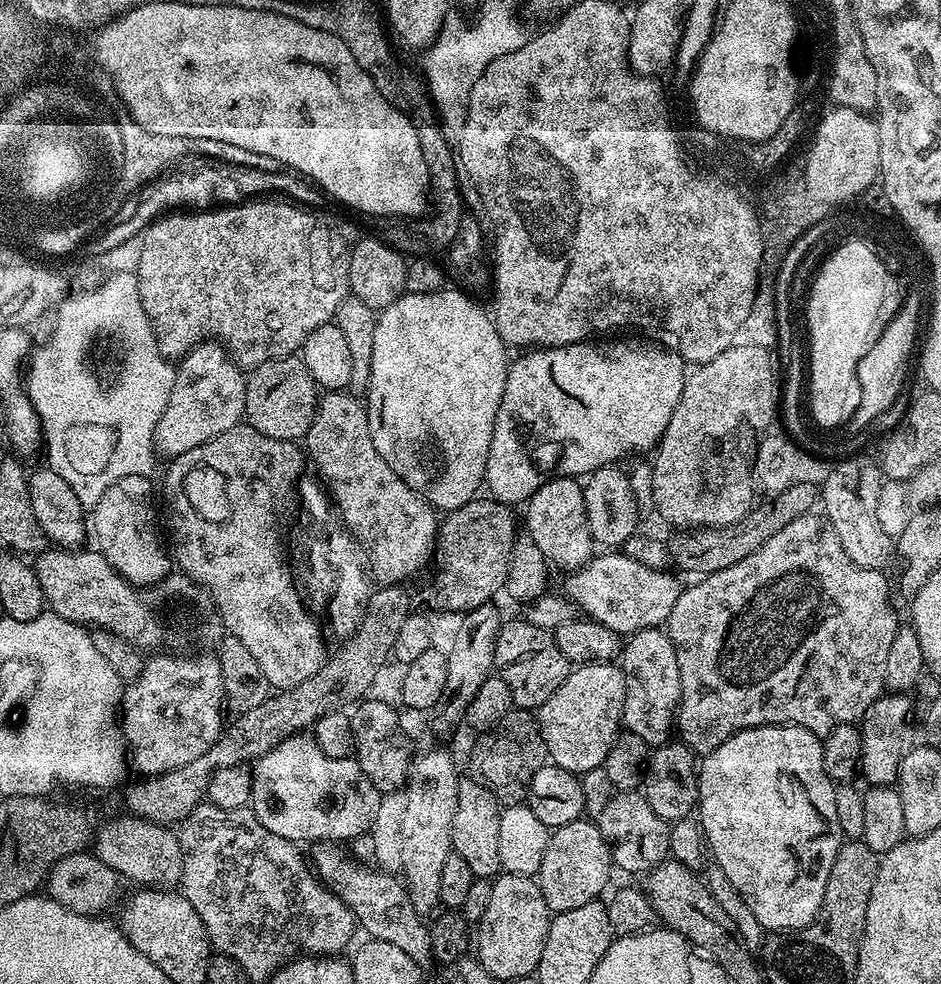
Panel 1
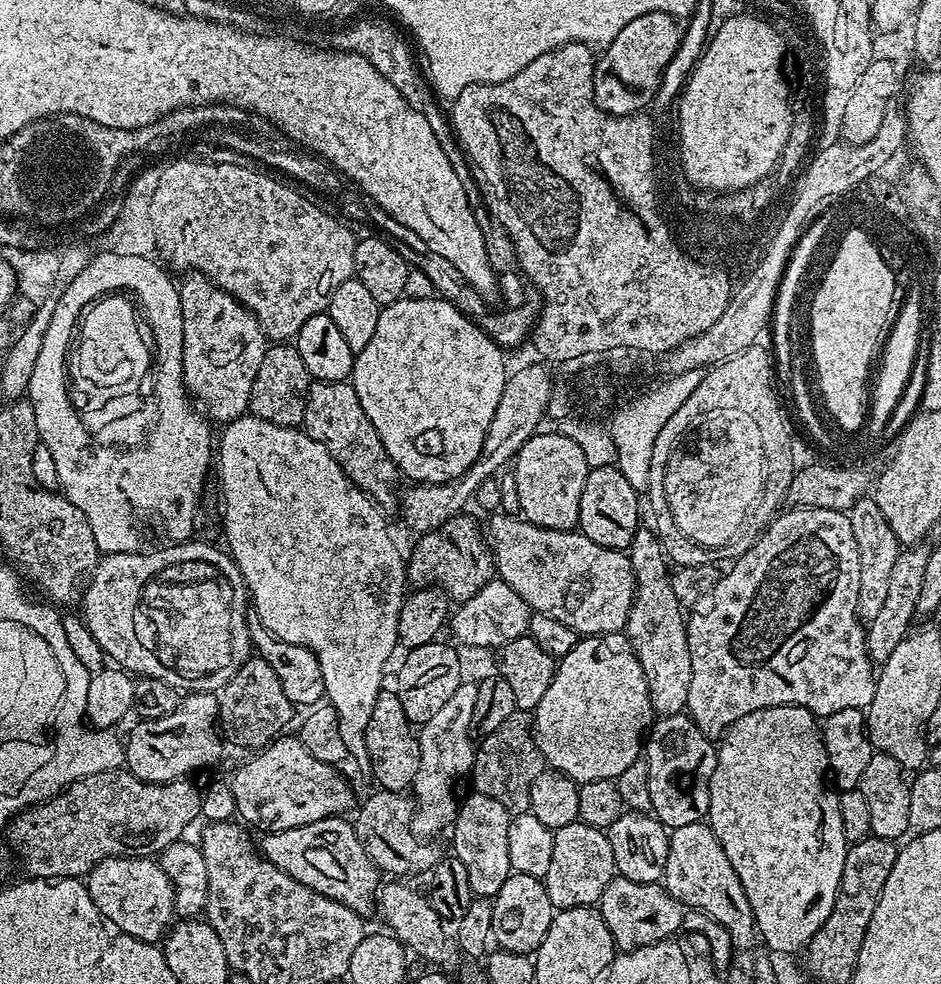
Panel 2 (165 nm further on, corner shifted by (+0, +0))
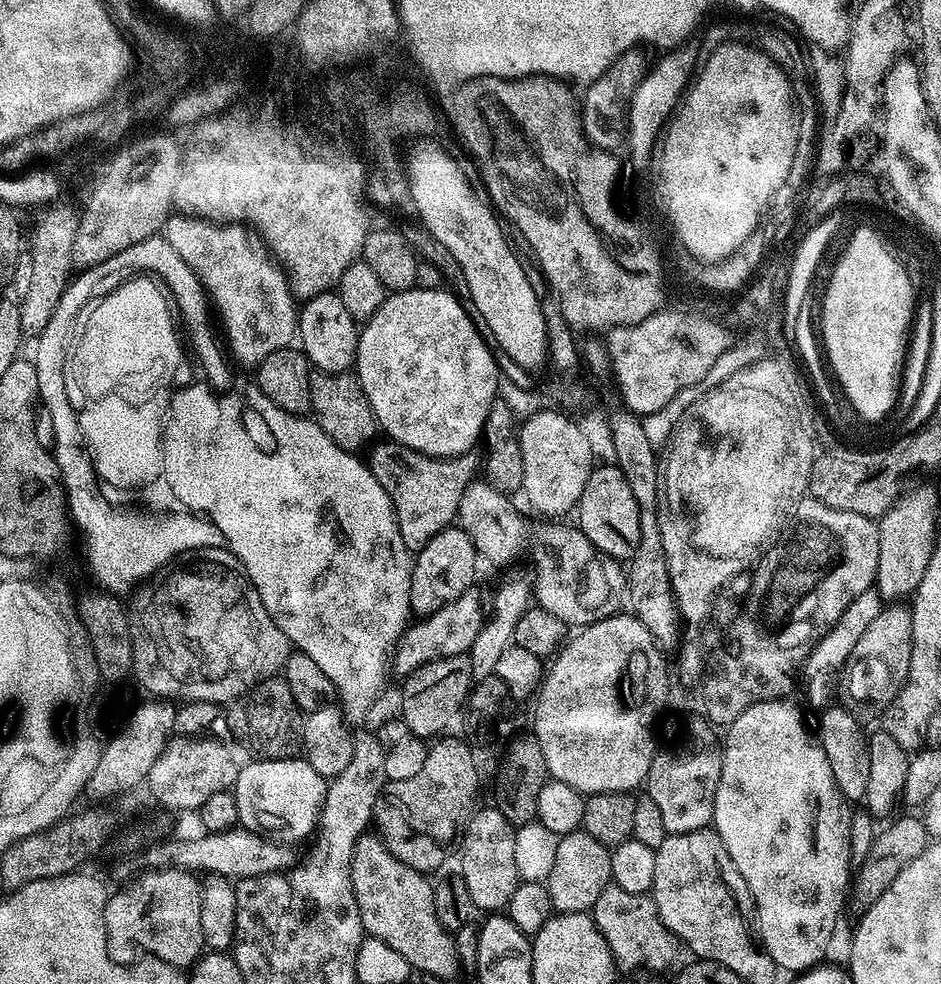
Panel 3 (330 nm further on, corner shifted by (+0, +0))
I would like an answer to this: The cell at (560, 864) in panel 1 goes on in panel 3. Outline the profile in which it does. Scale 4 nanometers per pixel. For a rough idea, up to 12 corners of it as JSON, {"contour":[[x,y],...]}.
{"contour":[[560,837],[546,883],[557,913],[588,912],[612,883],[610,849]]}

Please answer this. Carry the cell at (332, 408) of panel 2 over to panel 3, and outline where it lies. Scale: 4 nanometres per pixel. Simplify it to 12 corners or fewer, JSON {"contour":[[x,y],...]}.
{"contour":[[351,371],[310,378],[311,415],[346,451],[371,445],[376,416]]}

